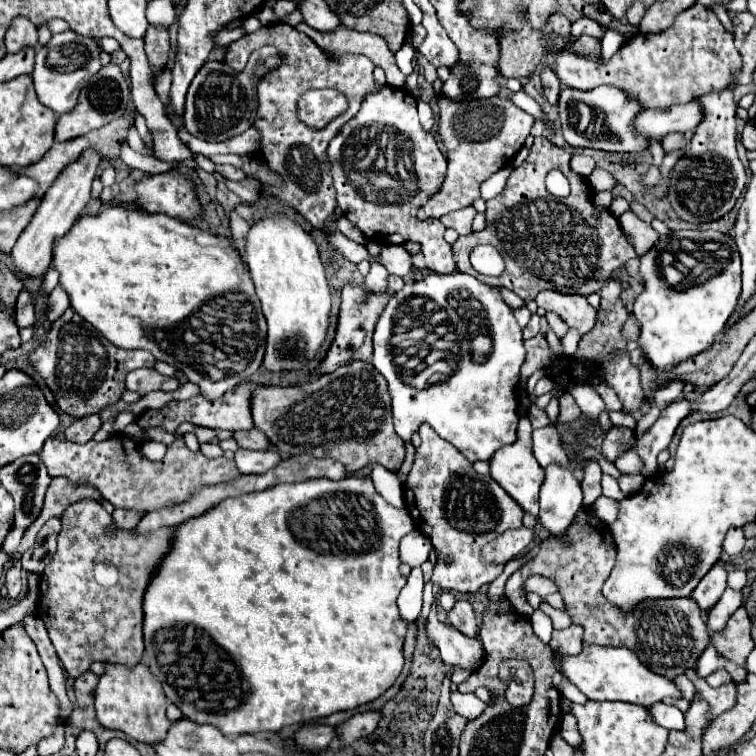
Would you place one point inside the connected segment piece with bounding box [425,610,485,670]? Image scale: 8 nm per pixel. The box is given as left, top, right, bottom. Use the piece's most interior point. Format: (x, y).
(456, 650)

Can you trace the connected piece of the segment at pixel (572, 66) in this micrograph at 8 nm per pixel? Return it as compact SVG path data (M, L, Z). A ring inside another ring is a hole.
M701 2L693 4L685 12L677 16L677 22L659 34L637 34L629 42L625 42L607 64L591 62L571 50L565 50L555 60L555 74L561 78L561 82L569 88L577 90L591 90L597 86L615 86L625 90L627 96L633 96L633 100L647 102L649 108L667 108L678 104L686 104L699 98L699 94L707 94L711 90L721 90L729 84L729 80L739 72L741 68L741 56L733 44L733 34L725 30L725 26L719 22L719 18L713 14L713 10L705 8Z

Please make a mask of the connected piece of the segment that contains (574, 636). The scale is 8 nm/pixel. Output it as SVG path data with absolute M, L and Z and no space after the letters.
M573 624L565 630L553 630L553 638L549 644L557 656L579 654L583 648L583 628Z

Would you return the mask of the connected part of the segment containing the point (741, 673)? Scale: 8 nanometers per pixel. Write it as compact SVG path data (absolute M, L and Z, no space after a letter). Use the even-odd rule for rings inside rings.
M711 642L711 644L705 648L705 652L701 654L701 658L699 658L697 674L705 678L707 674L711 674L713 670L719 670L719 668L727 670L727 672L731 674L731 678L745 678L745 676L747 676L747 672L745 672L741 666L737 666L733 660L725 658L723 654L719 654L717 648L713 646L713 642Z

